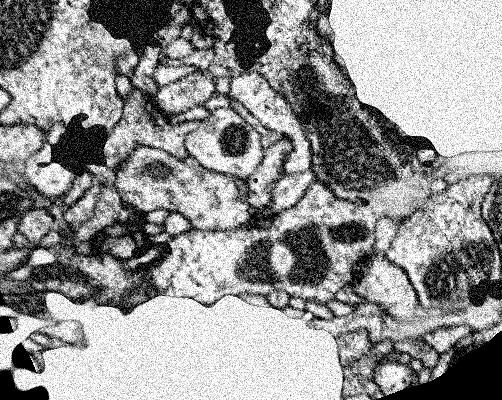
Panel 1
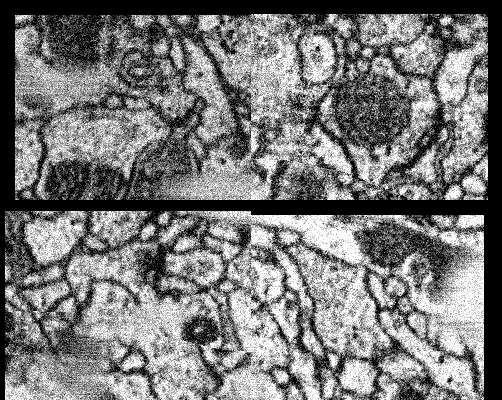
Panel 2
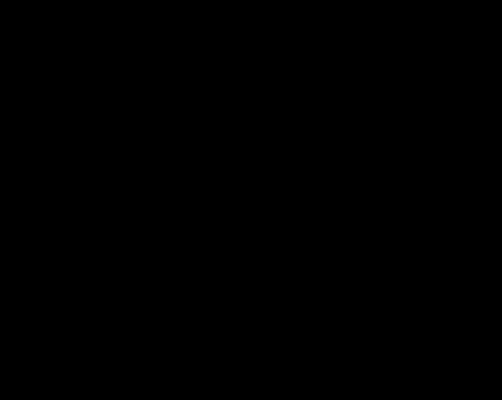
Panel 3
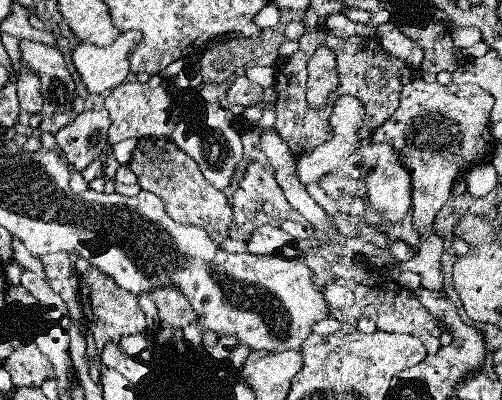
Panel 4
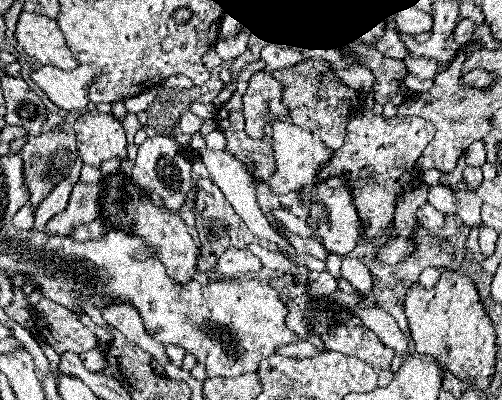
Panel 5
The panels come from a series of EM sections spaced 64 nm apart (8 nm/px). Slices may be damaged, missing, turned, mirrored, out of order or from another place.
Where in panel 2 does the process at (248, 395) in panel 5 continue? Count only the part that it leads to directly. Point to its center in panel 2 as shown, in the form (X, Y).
(22, 149)

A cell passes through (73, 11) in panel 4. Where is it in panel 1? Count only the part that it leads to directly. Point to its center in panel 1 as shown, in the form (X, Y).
(16, 144)

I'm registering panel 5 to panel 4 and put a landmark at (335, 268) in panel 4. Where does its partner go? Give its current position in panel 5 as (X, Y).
(291, 289)

